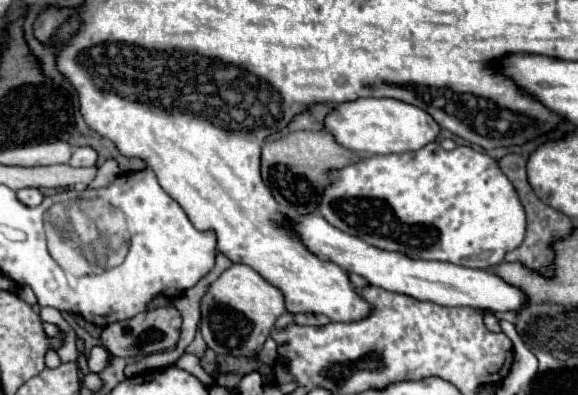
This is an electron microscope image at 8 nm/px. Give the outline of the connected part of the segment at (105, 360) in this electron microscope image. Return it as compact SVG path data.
M93 346L89 352L89 370L101 372L109 364L111 364L111 354L103 346Z

